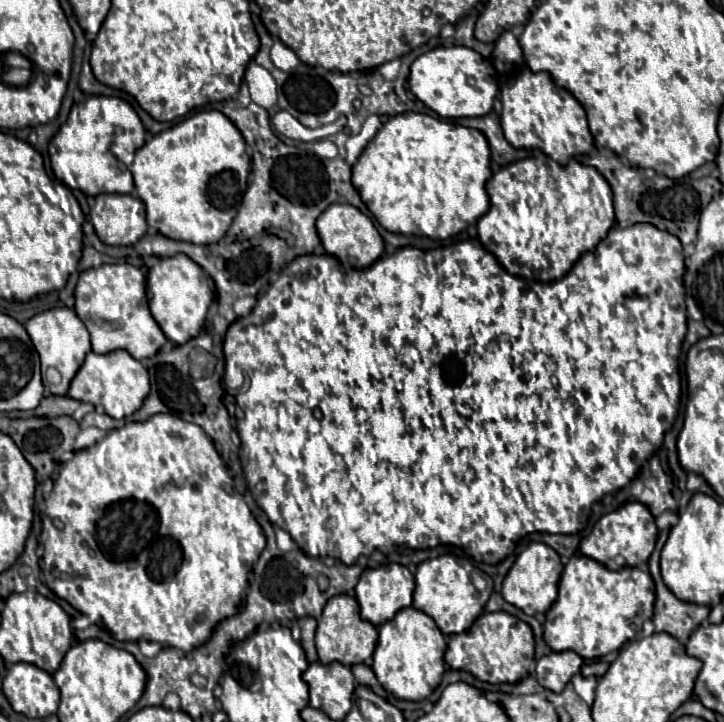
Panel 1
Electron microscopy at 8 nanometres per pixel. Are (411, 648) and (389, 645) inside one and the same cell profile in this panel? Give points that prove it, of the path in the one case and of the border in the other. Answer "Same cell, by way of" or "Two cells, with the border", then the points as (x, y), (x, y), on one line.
Same cell, by way of (400, 641)

